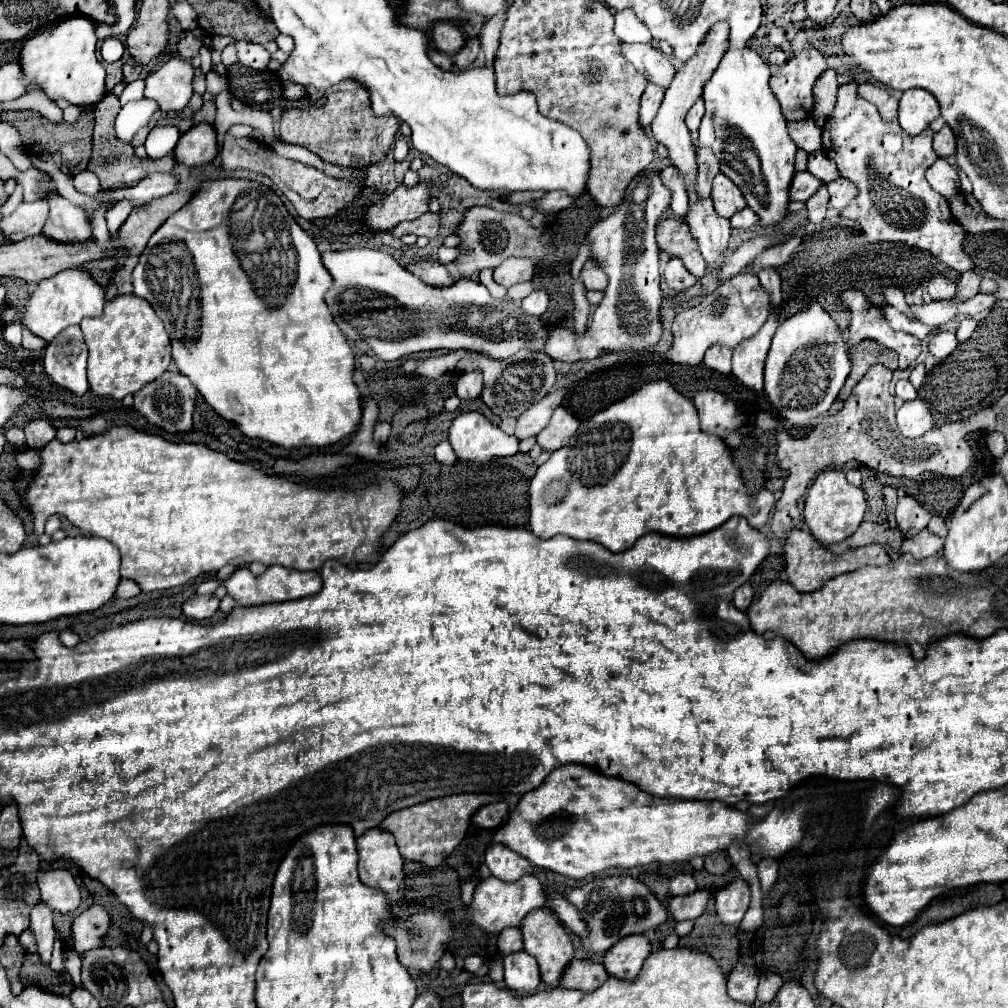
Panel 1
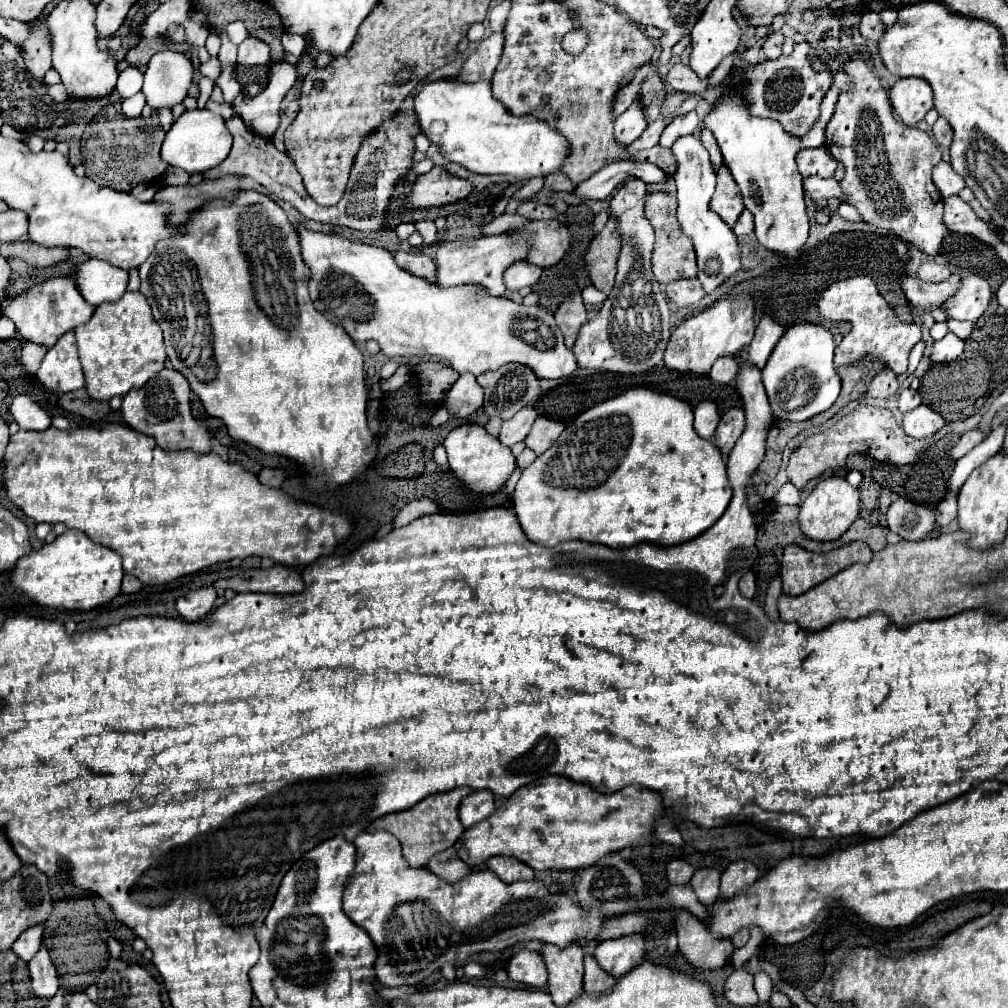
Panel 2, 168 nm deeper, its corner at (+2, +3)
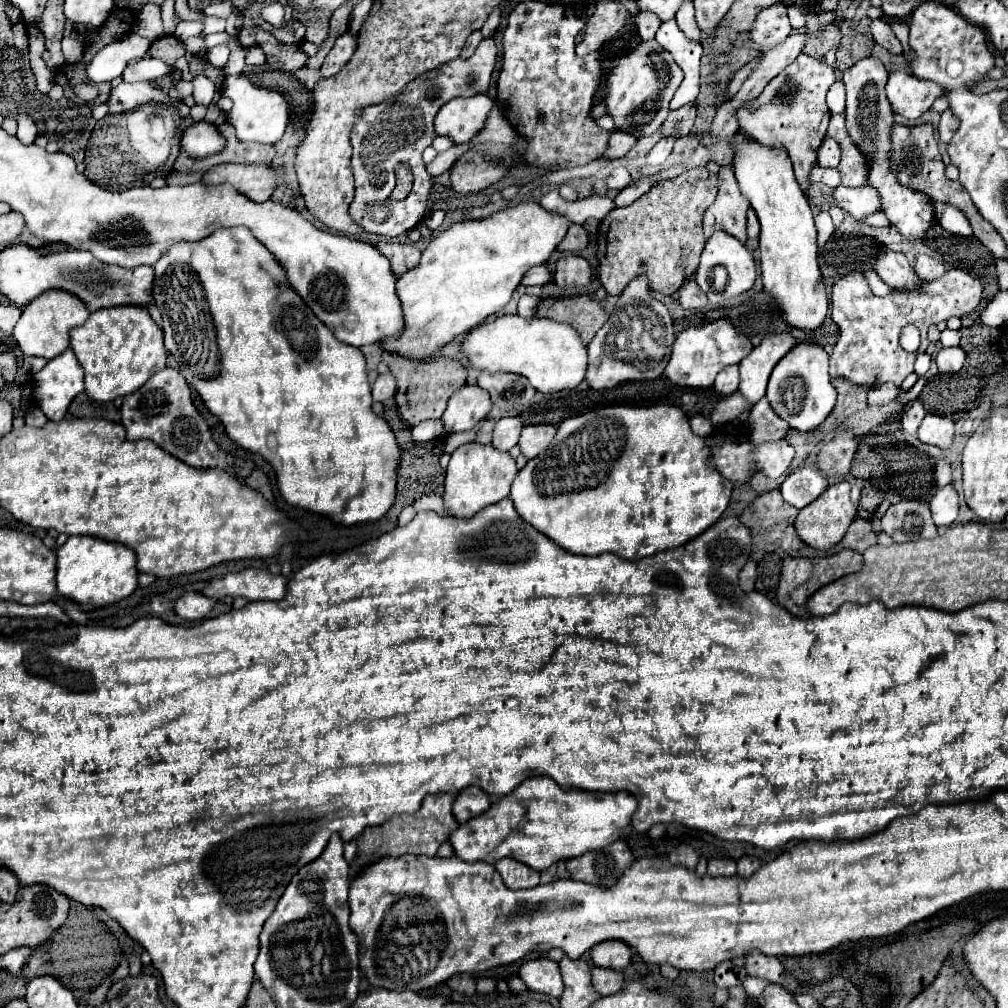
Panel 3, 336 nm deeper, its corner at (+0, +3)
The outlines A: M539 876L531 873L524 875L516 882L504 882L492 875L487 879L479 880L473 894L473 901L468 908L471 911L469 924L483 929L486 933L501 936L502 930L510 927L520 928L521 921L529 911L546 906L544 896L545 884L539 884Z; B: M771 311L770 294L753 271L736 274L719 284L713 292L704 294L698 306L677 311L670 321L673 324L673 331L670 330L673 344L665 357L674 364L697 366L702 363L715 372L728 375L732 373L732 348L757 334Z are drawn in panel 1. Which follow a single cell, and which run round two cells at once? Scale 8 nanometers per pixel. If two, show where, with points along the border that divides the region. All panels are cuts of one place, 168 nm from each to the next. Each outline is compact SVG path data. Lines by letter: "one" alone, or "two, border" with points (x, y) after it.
A: one
B: two, border (731, 349), (722, 344), (712, 344), (704, 352), (702, 362)

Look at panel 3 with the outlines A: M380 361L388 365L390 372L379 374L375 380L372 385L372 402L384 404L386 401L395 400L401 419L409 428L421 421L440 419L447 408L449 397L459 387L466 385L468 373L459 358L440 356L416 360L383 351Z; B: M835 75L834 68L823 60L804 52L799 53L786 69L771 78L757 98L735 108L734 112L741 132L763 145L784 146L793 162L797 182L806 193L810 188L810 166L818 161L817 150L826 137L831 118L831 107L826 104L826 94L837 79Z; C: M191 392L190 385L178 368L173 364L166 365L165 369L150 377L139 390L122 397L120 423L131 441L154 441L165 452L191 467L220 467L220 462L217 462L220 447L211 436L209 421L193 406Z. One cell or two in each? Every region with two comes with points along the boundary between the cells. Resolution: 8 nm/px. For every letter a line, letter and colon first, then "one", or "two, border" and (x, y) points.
A: two, border (390, 371), (396, 380), (394, 399)
B: one
C: one

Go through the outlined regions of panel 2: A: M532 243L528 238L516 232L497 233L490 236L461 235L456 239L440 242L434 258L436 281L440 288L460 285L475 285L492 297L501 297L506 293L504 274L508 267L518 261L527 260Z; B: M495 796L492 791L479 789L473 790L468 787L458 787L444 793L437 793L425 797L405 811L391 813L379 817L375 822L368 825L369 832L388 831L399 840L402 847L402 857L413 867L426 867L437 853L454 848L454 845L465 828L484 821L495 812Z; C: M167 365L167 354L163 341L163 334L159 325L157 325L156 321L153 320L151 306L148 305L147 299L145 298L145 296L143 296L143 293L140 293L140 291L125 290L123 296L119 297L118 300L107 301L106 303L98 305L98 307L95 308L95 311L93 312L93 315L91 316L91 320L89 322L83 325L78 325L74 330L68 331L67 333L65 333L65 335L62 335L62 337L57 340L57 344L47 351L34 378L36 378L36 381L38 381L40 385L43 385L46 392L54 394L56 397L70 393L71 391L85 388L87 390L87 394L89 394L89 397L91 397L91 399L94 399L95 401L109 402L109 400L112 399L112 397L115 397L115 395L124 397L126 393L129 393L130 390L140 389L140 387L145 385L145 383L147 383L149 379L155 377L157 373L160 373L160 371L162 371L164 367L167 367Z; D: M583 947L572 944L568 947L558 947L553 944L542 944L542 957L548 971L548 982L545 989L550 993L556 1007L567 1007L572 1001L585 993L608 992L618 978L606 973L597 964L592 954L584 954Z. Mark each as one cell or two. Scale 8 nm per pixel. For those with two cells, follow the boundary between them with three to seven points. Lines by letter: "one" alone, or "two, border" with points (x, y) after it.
A: one
B: two, border (473, 791), (458, 804), (457, 814), (460, 822), (465, 827)
C: two, border (74, 330), (79, 359), (84, 387)
D: two, border (584, 954), (582, 983), (584, 991)

